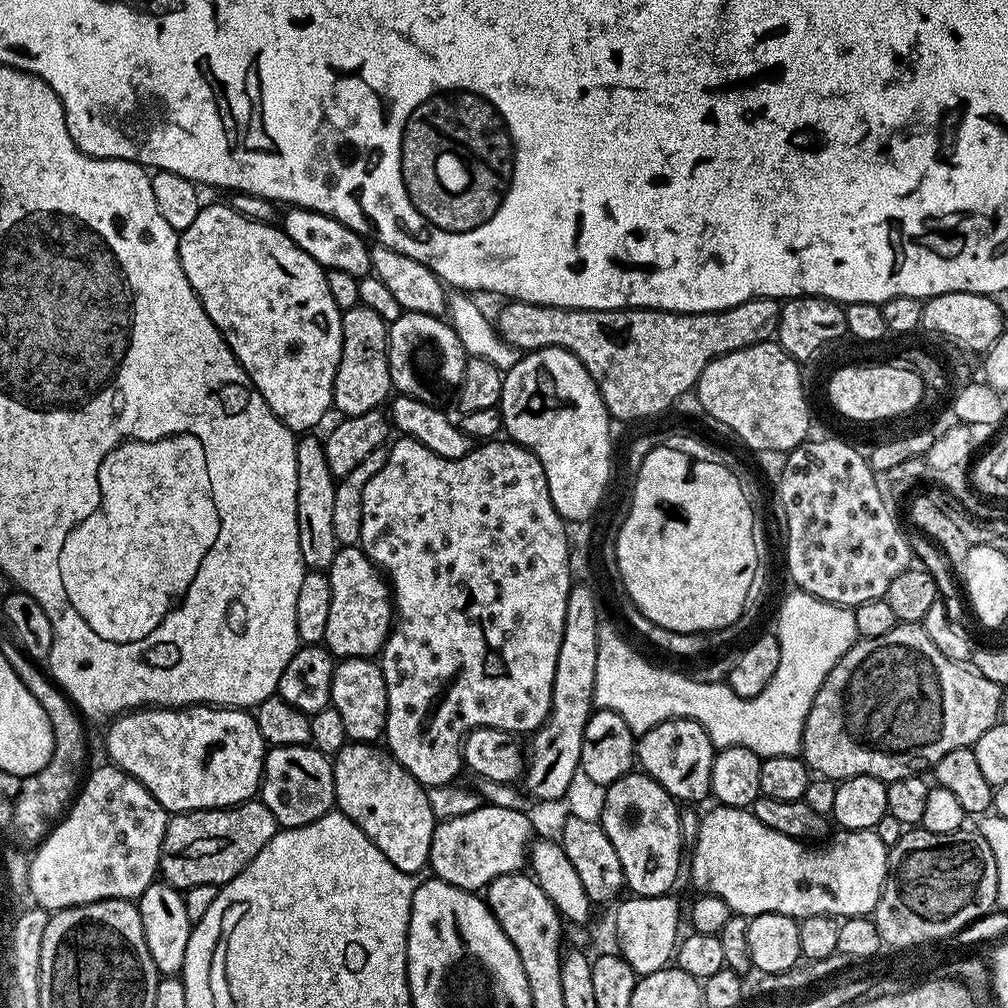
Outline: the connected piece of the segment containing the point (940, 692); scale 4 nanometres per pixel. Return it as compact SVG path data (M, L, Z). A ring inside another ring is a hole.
M897 623L896 628L890 630L890 634L881 634L879 638L869 640L857 639L856 643L852 645L852 649L834 666L834 670L830 670L830 674L822 682L822 686L810 706L810 714L806 718L802 759L813 773L819 774L823 779L837 782L849 780L855 776L873 776L885 782L915 776L924 770L920 768L926 767L927 764L928 767L937 764L942 758L942 754L950 754L950 750L959 748L971 748L973 744L980 741L982 734L986 734L986 730L990 730L990 726L994 726L1001 719L1001 693L1000 685L990 682L990 678L986 678L981 672L965 666L959 660L946 658L946 654L942 654L942 650L938 650L938 646L934 646L934 642L930 642L926 630L919 623Z

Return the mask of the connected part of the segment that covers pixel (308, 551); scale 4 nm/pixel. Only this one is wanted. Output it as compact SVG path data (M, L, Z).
M304 434L296 441L296 469L298 470L298 550L302 550L305 569L327 573L334 562L338 547L334 538L334 490L338 480L330 466L326 466L323 439L316 434Z

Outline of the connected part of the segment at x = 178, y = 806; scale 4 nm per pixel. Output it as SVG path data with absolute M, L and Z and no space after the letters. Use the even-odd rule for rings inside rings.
M193 704L186 708L137 708L111 721L104 748L115 767L130 774L169 814L201 812L204 808L227 810L255 797L264 776L266 745L251 711Z

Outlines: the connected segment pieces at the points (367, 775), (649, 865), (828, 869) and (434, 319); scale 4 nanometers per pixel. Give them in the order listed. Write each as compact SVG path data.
M349 742L336 753L332 760L335 807L349 816L398 870L416 874L427 865L438 819L427 800L425 785L419 784L391 752L376 747L380 746L372 742Z
M633 770L605 787L605 806L598 823L606 830L606 838L614 842L618 862L622 862L627 891L633 897L663 896L673 891L672 883L680 872L680 848L682 849L680 808L666 789L658 786L658 782L644 775L643 771Z
M712 806L708 813L700 816L700 825L698 826L698 834L696 835L696 843L691 845L692 852L692 884L697 889L697 893L707 893L709 896L717 896L722 898L722 902L726 902L726 906L730 906L733 914L738 916L761 916L769 912L770 914L782 914L793 918L803 918L806 916L835 916L837 918L847 918L850 916L867 916L871 917L878 906L878 898L882 894L882 886L886 882L886 874L888 873L888 850L889 847L882 844L875 830L867 828L866 830L847 830L837 831L837 836L829 842L825 848L807 848L803 843L803 839L795 836L787 836L778 830L774 830L770 826L766 826L761 822L752 811L747 808L725 808L723 806Z
M401 311L398 319L391 321L388 329L388 369L392 379L393 389L399 395L418 398L418 402L443 405L443 400L448 400L457 395L462 374L469 357L465 355L462 342L452 329L447 319L430 314Z

